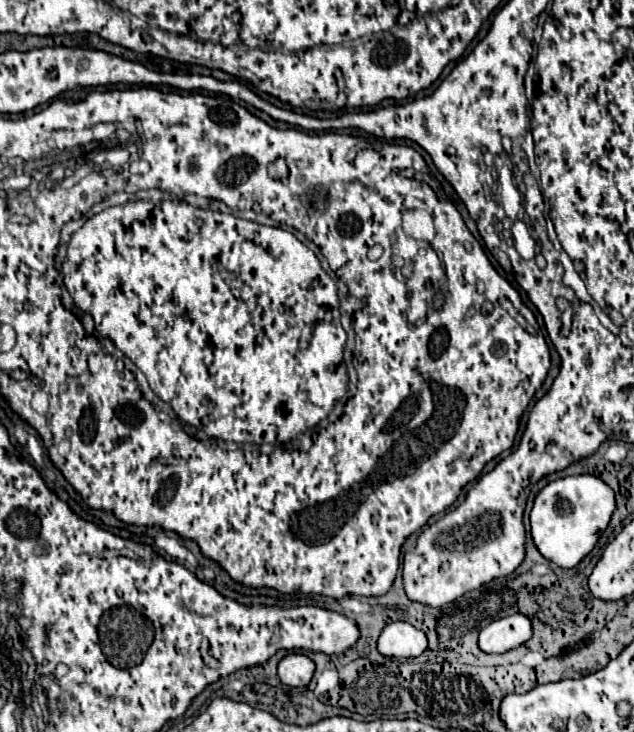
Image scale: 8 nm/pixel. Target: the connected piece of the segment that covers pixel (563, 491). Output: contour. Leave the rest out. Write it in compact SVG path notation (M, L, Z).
M592 474L558 478L544 486L536 496L530 512L532 538L544 558L560 568L574 568L584 556L592 552L600 534L608 528L608 522L616 510L614 490Z

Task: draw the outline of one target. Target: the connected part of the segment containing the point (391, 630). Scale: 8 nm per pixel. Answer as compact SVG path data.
M392 622L378 638L380 654L388 658L414 658L428 648L426 634L408 622Z

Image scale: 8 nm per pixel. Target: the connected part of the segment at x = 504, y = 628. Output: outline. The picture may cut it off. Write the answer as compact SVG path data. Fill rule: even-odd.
M524 614L506 616L488 624L478 638L480 650L490 654L502 654L522 646L532 638L532 622Z

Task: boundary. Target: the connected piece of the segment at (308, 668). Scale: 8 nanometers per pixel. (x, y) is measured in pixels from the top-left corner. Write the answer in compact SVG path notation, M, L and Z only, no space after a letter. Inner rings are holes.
M288 654L278 664L278 678L288 686L308 686L314 674L314 662L304 654Z

